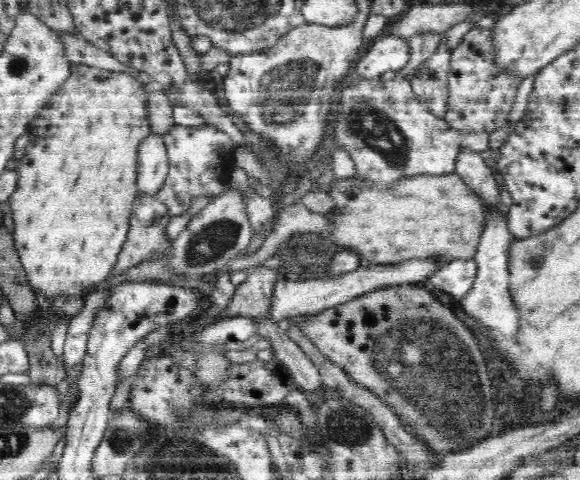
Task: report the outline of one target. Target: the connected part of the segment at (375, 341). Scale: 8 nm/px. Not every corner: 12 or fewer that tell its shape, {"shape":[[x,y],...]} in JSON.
{"shape":[[427,289],[303,335],[439,456],[493,429],[473,333]]}

